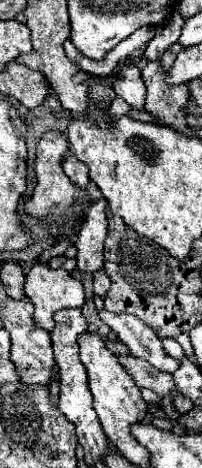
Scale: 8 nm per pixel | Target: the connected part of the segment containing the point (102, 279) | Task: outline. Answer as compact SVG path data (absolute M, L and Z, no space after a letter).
M102 269L96 271L96 273L94 273L94 295L104 297L104 295L108 293L108 289L110 289L110 279L108 279L108 275L106 275Z

